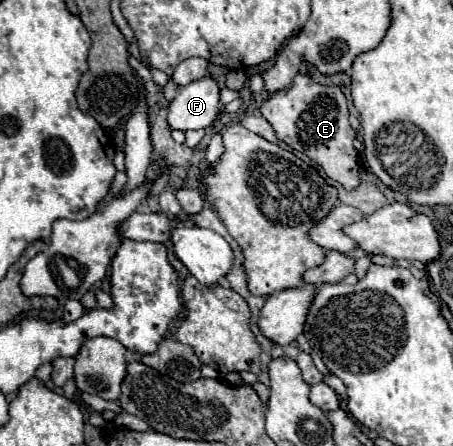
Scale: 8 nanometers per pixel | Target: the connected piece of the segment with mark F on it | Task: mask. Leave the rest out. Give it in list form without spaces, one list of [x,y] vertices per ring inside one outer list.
[[[206,75],[186,87],[178,89],[176,99],[170,103],[168,123],[170,129],[206,129],[220,111],[220,85]]]

